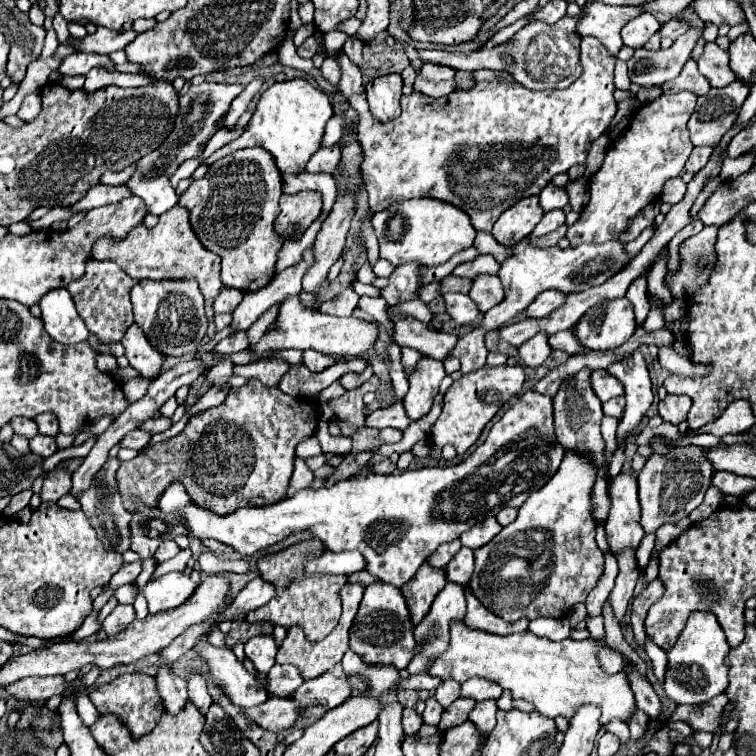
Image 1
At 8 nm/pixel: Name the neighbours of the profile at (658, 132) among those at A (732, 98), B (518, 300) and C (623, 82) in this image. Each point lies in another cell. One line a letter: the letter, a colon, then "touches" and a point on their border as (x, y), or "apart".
A: touches (689, 120)
B: touches (594, 242)
C: apart

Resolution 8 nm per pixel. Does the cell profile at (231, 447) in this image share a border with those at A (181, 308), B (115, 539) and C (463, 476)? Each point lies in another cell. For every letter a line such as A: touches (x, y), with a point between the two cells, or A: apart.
A: apart
B: touches (119, 491)
C: touches (210, 509)

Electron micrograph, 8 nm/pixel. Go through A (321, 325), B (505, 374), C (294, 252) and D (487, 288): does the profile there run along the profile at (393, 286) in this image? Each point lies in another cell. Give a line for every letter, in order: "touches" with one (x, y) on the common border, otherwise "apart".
A: apart
B: apart
C: apart
D: apart

